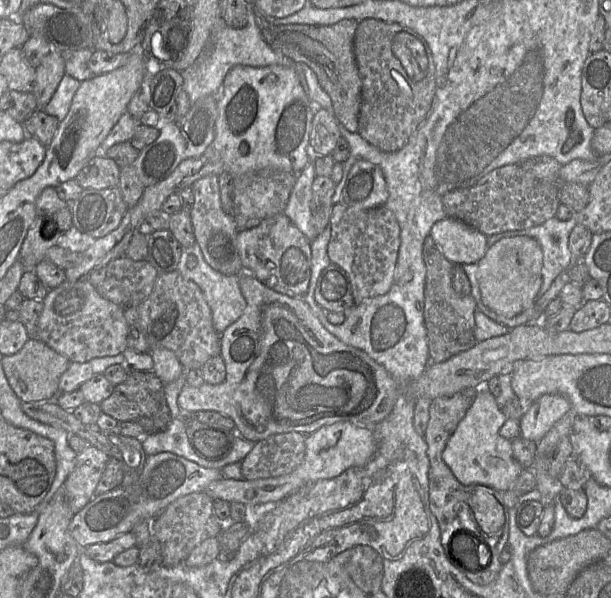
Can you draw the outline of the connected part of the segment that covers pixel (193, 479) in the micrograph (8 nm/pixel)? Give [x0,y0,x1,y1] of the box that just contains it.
[69,452,223,548]

